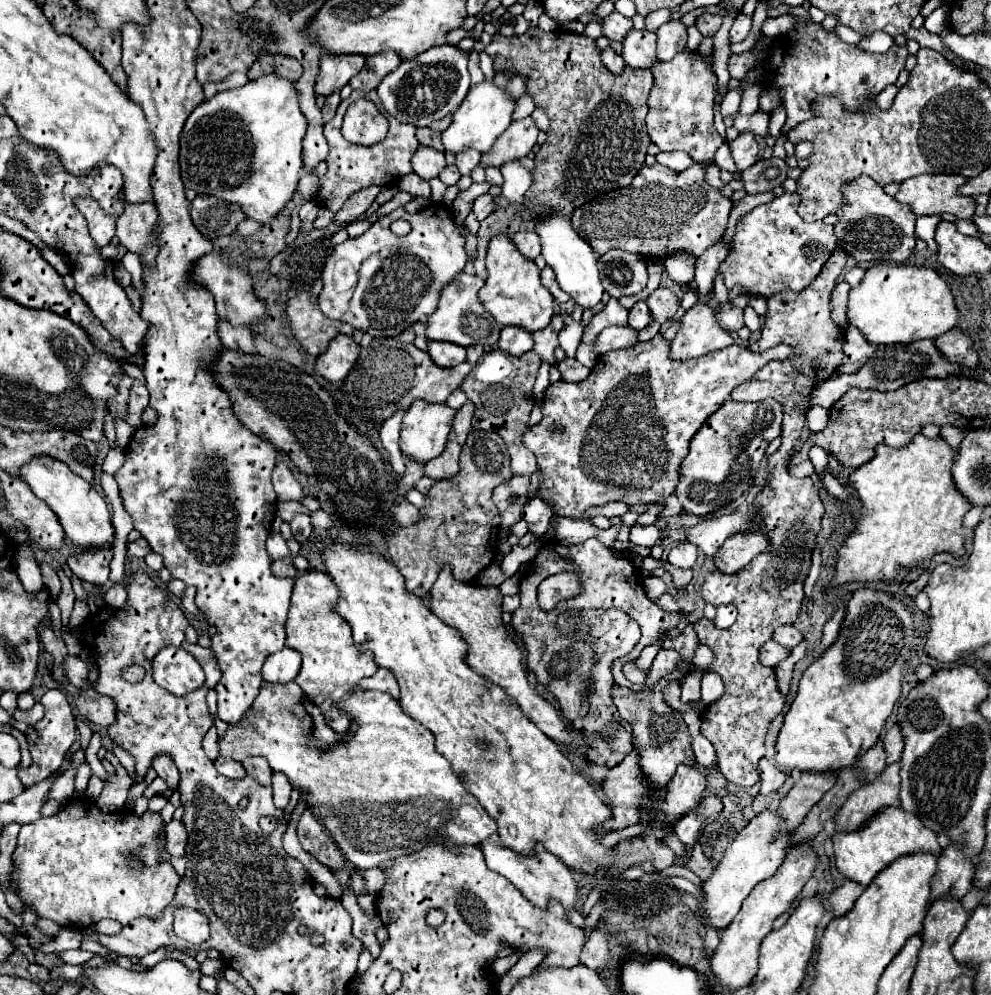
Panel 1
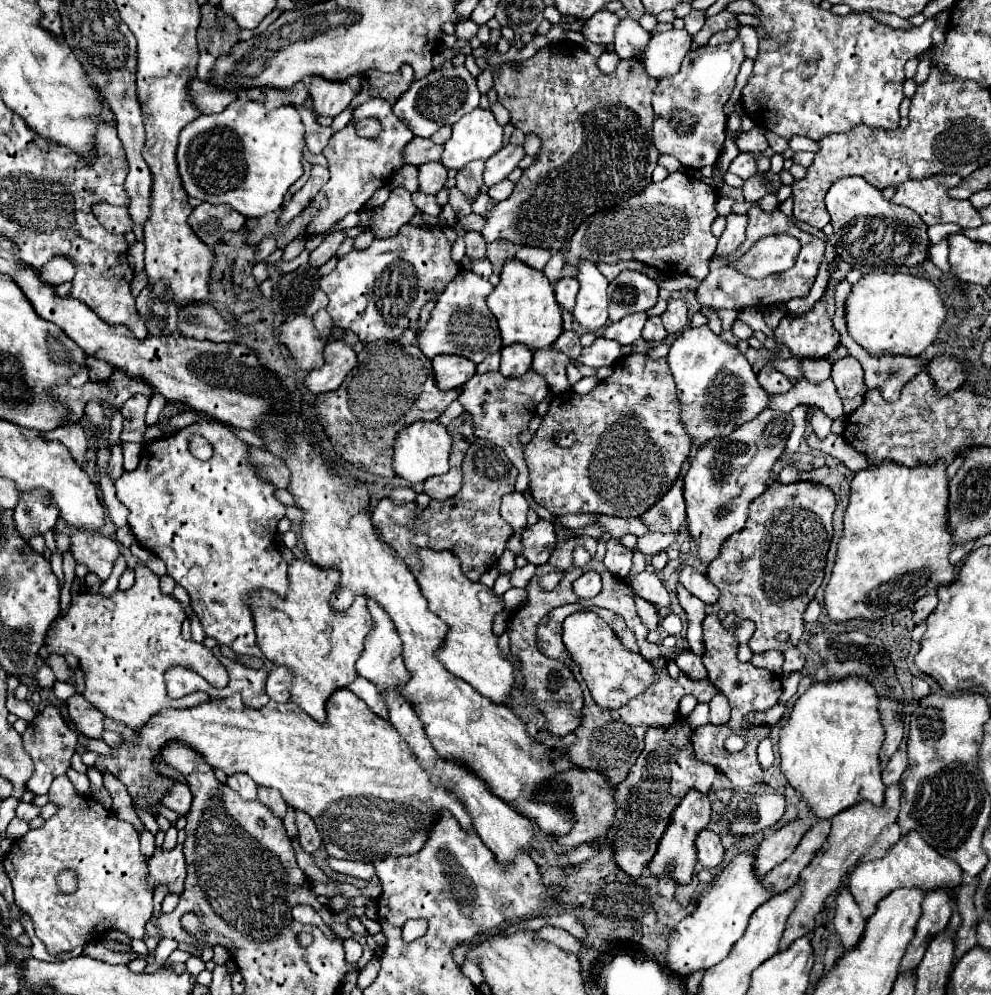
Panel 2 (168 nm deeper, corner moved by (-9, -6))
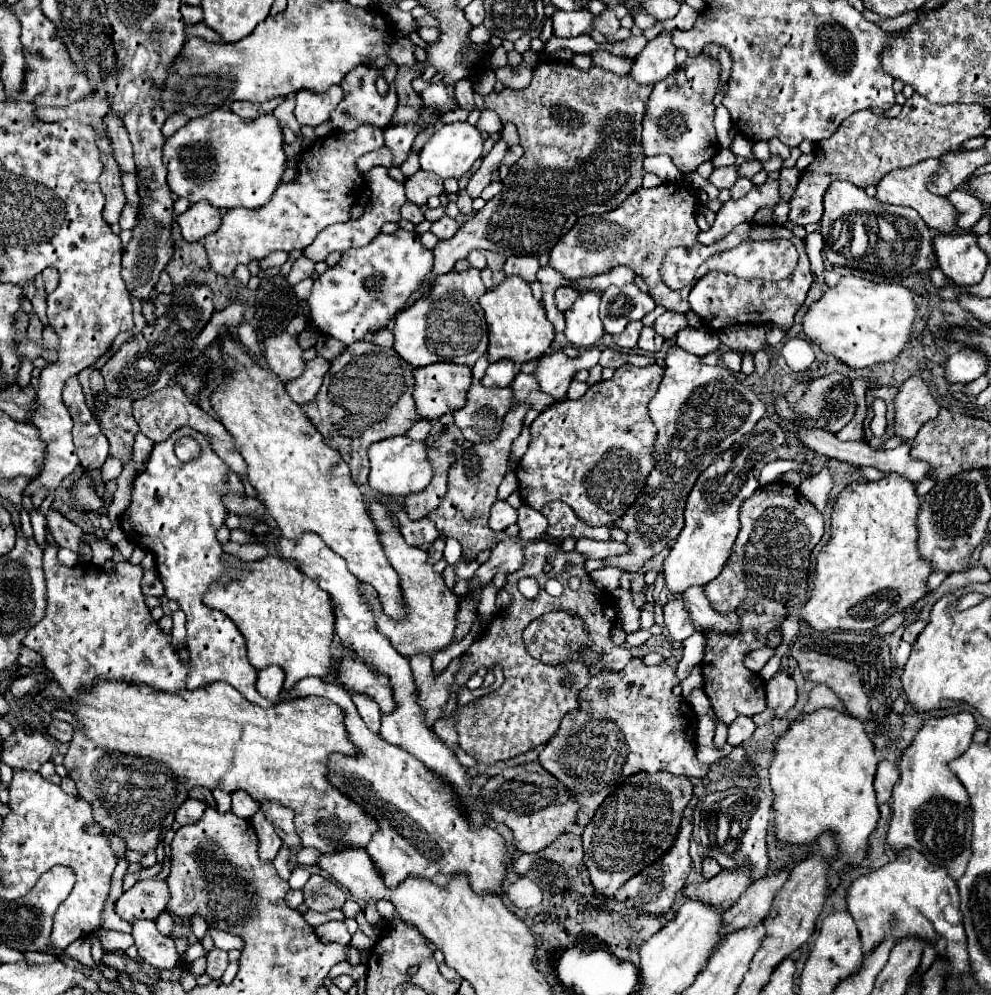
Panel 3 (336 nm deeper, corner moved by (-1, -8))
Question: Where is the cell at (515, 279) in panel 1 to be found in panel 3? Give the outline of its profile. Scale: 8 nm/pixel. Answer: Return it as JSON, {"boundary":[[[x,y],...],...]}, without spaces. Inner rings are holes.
{"boundary":[[[513,275],[505,277],[495,289],[487,291],[481,299],[479,305],[485,311],[487,327],[489,327],[489,361],[501,361],[501,359],[511,359],[515,363],[527,363],[531,359],[537,359],[545,355],[553,343],[555,331],[551,321],[545,315],[545,309],[541,301],[537,301],[531,293],[531,285]]]}

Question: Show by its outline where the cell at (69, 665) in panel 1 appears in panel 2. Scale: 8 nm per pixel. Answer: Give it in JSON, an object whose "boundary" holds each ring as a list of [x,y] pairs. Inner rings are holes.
{"boundary":[[[47,655],[45,663],[53,669],[53,673],[55,673],[55,677],[59,681],[67,681],[73,675],[69,665],[67,665],[67,661],[65,661],[65,657],[61,657],[61,655]]]}

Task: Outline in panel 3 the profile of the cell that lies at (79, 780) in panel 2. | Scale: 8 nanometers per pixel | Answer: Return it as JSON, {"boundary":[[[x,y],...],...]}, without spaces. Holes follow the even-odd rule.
{"boundary":[[[49,761],[49,763],[41,765],[39,773],[43,775],[43,779],[47,779],[47,781],[51,781],[51,783],[55,783],[55,785],[59,785],[59,783],[61,783],[61,777],[55,773],[55,763],[53,763],[53,761]]]}

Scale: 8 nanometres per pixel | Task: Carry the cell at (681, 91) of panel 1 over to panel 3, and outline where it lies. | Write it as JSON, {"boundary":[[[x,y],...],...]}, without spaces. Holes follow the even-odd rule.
{"boundary":[[[709,55],[687,57],[667,79],[655,83],[653,93],[645,105],[643,117],[643,153],[645,157],[669,155],[681,173],[693,173],[701,163],[711,161],[719,151],[717,133],[713,127],[715,105],[713,97],[719,89],[721,63]]]}

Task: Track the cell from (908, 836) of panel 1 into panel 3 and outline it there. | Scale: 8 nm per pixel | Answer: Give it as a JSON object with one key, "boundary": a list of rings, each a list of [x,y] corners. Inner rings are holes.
{"boundary":[[[911,847],[901,849],[895,861],[857,877],[847,889],[847,909],[861,933],[863,951],[873,949],[887,935],[887,929],[893,929],[897,939],[919,935],[933,941],[937,945],[937,955],[949,961],[947,975],[961,975],[969,971],[967,941],[959,906],[957,883],[951,879],[949,871],[945,867],[931,865]]]}

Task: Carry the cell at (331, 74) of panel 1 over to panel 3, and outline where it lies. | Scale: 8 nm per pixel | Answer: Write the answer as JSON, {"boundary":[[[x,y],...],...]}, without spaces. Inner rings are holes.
{"boundary":[[[339,85],[327,89],[325,93],[301,89],[301,91],[297,91],[295,117],[301,125],[317,127],[317,125],[329,121],[331,111],[341,103],[341,99],[343,99],[343,89]]]}

